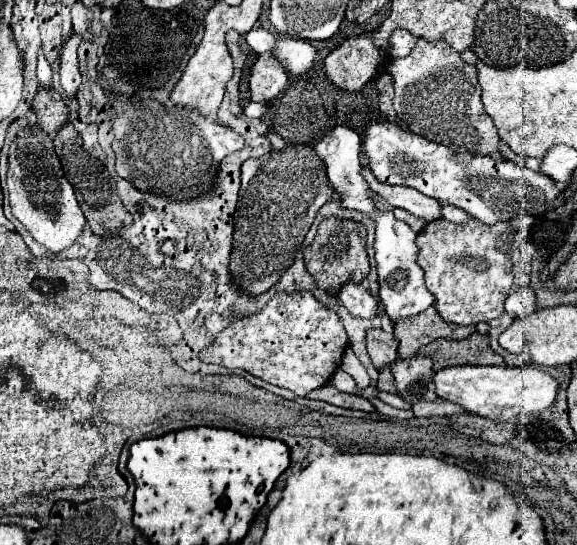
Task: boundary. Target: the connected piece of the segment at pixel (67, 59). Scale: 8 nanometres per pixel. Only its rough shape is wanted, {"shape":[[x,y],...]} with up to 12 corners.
{"shape":[[71,34],[61,50],[61,86],[79,86],[77,48]]}

